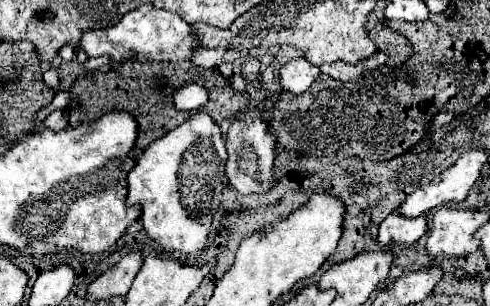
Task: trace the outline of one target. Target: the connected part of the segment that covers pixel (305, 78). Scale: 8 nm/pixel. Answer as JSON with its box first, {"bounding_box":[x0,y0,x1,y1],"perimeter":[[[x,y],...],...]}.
{"bounding_box":[280,58,320,94],"perimeter":[[[292,58],[288,64],[280,68],[280,84],[290,94],[302,94],[306,92],[312,82],[320,76],[320,68],[310,64],[304,58]]]}

